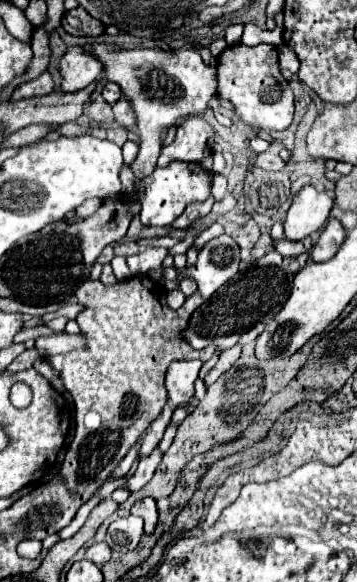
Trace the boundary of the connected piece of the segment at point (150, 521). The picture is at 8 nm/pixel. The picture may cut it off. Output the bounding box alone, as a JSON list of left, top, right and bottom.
[131,498,157,534]

